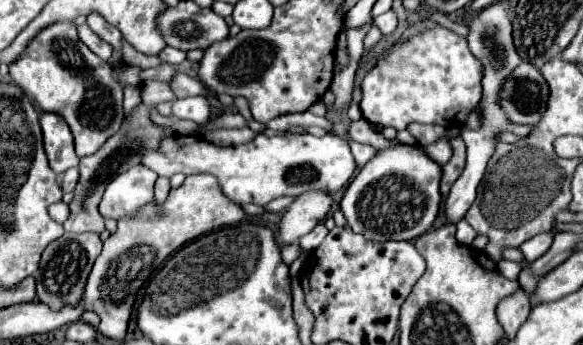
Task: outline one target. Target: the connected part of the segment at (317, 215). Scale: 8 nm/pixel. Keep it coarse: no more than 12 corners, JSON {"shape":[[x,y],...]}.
{"shape":[[309,190],[295,198],[279,224],[289,244],[311,232],[331,210],[333,194]]}

